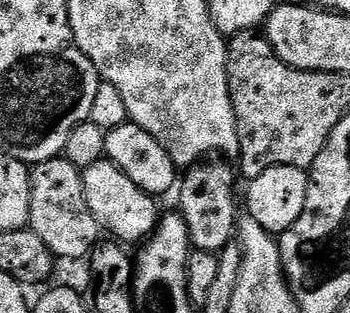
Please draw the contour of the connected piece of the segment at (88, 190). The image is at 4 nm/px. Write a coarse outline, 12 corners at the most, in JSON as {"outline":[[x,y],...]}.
{"outline":[[106,159],[82,170],[104,234],[146,242],[156,198]]}

